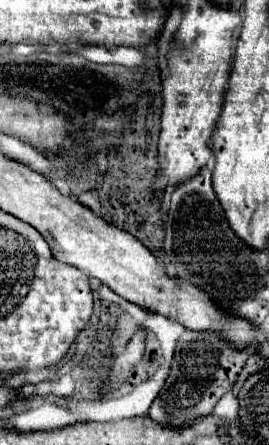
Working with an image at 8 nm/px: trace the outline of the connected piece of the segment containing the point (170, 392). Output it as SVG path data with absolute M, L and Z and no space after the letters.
M185 329L175 349L171 375L159 397L153 401L149 417L153 417L153 421L157 423L181 427L193 419L209 415L219 397L223 397L237 381L237 375L245 365L247 357L249 351L233 349L229 343L217 337L217 333L199 333Z

